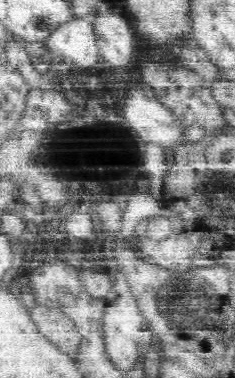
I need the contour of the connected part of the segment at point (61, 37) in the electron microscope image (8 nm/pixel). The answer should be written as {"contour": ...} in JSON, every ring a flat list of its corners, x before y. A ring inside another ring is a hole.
{"contour":[[77,16,62,25,48,39,49,47,63,53,65,58,91,70,102,70,102,54,97,45,96,24,92,17]]}

